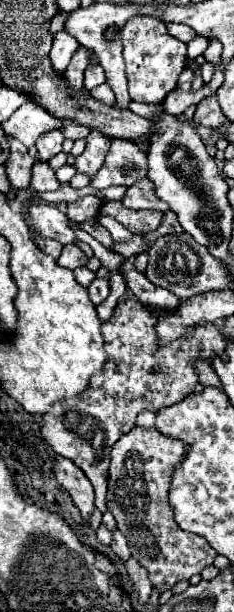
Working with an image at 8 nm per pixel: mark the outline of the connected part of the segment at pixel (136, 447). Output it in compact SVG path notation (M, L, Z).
M139 426L125 434L111 450L107 508L115 516L117 528L131 544L131 556L149 572L151 584L161 592L171 590L179 580L201 574L201 570L213 564L217 556L205 538L183 532L175 524L167 492L173 470L183 460L183 454L183 442L163 436L161 432L155 432L155 428Z

